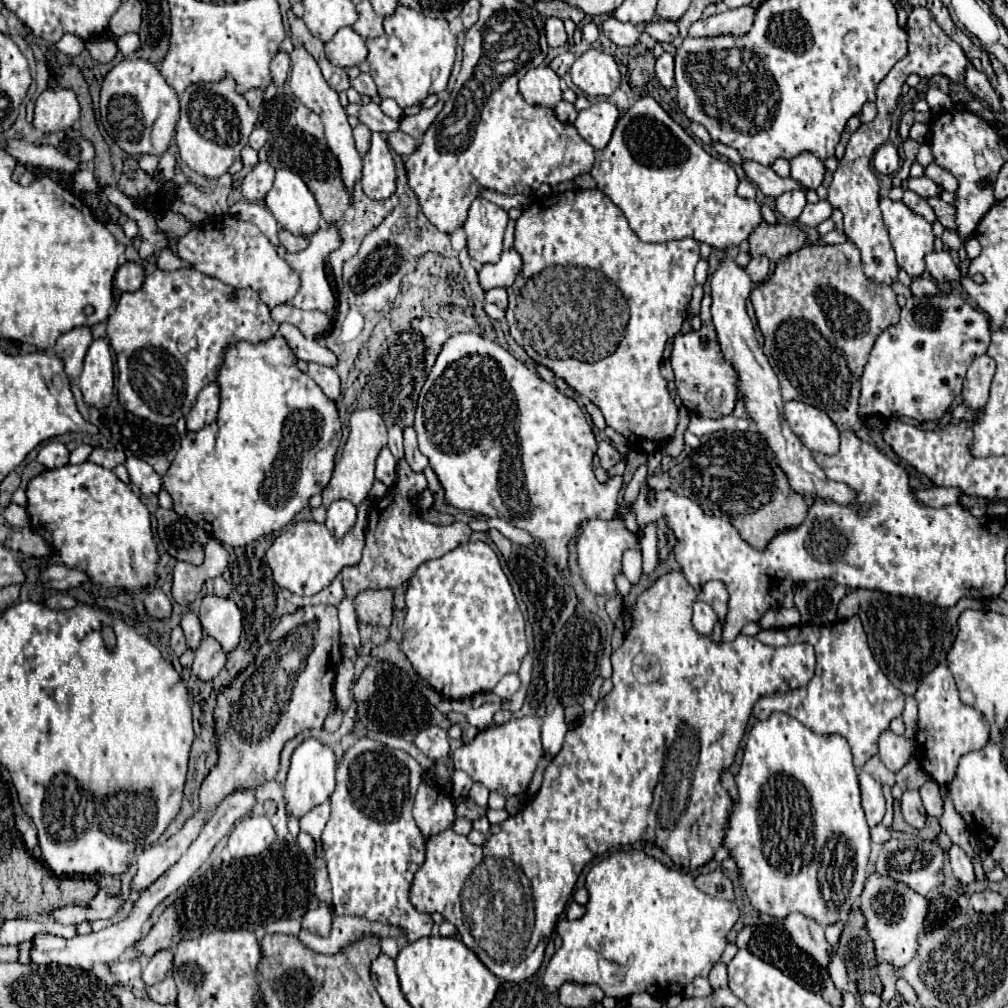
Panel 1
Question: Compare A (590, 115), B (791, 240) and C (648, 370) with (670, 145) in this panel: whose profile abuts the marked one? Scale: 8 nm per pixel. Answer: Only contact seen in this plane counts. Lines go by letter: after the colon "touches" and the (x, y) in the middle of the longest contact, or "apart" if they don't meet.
A: touches (611, 134)
B: touches (753, 230)
C: touches (633, 230)

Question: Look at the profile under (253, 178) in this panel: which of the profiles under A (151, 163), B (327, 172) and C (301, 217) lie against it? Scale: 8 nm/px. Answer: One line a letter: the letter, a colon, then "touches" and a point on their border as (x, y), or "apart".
A: apart
B: touches (270, 164)
C: touches (271, 187)

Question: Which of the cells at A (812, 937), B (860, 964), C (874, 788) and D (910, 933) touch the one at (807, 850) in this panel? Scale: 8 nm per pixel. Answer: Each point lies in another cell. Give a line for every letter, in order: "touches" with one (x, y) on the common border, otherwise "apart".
A: touches (804, 914)
B: touches (847, 915)
C: touches (860, 799)
D: touches (862, 889)

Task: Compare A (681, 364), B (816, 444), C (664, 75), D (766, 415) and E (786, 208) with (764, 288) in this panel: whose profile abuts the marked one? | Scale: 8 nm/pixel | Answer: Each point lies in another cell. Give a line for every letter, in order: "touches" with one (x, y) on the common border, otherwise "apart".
A: apart
B: touches (817, 408)
C: apart
D: touches (773, 372)
E: apart

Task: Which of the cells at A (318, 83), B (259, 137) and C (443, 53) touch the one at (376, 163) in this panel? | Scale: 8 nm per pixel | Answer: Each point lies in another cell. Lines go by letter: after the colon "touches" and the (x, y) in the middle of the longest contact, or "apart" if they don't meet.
A: touches (361, 167)
B: apart
C: apart

